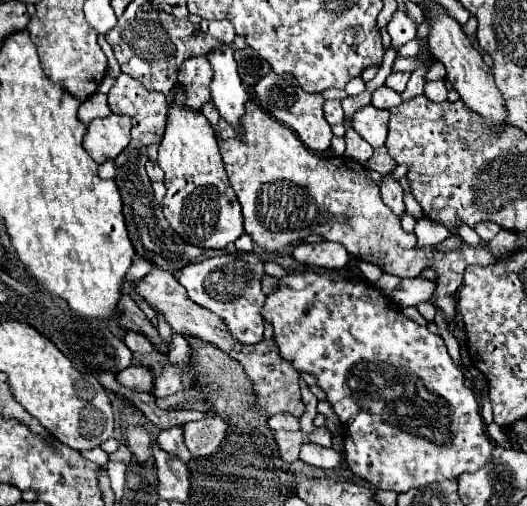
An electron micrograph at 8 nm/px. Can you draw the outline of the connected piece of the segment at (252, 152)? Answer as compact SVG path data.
M248 100L246 104L246 112L240 118L240 128L244 132L244 136L236 138L236 130L232 130L232 126L220 118L218 126L216 126L216 140L220 146L220 154L224 160L224 168L228 172L230 184L238 196L238 202L242 206L242 214L244 214L244 228L250 234L250 238L264 250L270 252L282 252L288 246L294 246L292 242L302 242L306 236L310 234L318 234L324 236L326 240L332 242L340 242L354 258L376 264L380 270L394 274L394 276L418 276L424 268L434 268L438 272L436 278L436 306L444 312L444 318L450 322L454 318L454 296L458 286L462 284L462 274L466 270L466 266L470 264L492 264L496 260L500 260L498 256L492 256L486 248L474 248L474 246L462 246L462 250L452 250L452 252L438 252L434 250L434 246L416 250L416 236L414 234L406 234L400 226L400 218L396 218L396 214L382 202L380 198L380 188L376 186L376 182L370 178L368 170L348 158L332 158L332 156L320 156L312 150L308 150L302 140L284 124L280 124L276 118L268 116L264 112L264 108L260 108L260 104L256 104L256 100Z

